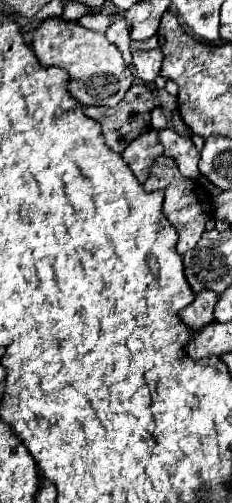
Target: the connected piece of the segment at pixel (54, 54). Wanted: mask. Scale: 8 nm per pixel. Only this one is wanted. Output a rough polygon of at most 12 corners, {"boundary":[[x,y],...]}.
{"boundary":[[46,19],[32,47],[70,73],[86,107],[118,105],[134,81],[102,33]]}

